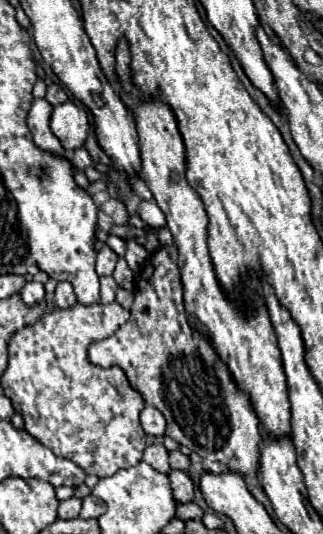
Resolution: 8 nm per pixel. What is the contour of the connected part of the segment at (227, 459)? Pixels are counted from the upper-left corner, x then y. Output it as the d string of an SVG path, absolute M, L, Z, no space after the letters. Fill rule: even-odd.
M173 246L159 248L137 276L131 318L109 338L89 346L89 360L101 368L119 366L131 388L141 392L145 404L155 406L167 420L165 436L187 446L203 458L221 462L227 470L255 478L259 470L259 420L229 378L225 364L201 334L189 328L183 308L183 286Z

